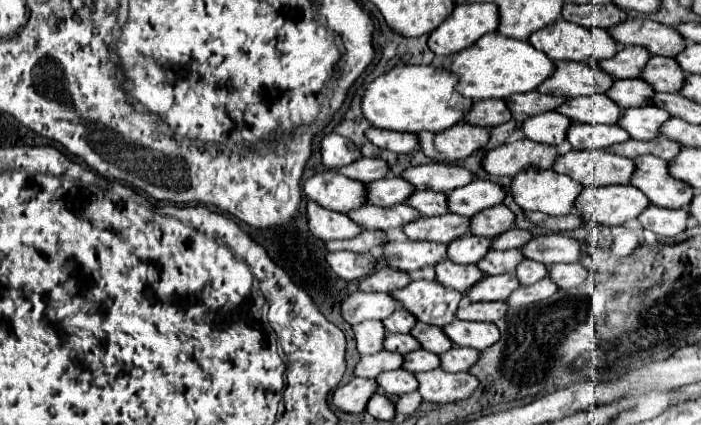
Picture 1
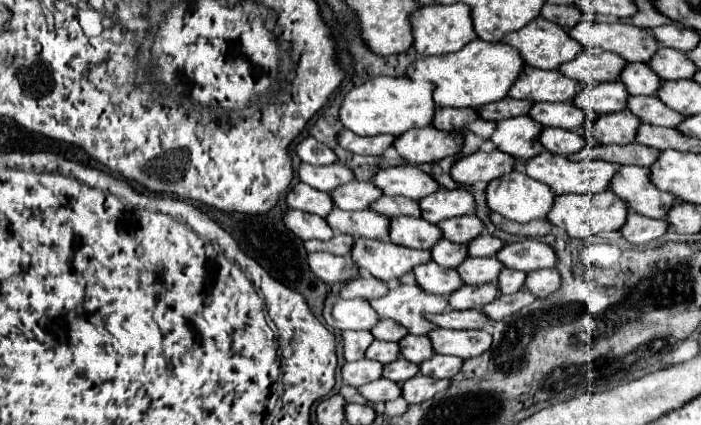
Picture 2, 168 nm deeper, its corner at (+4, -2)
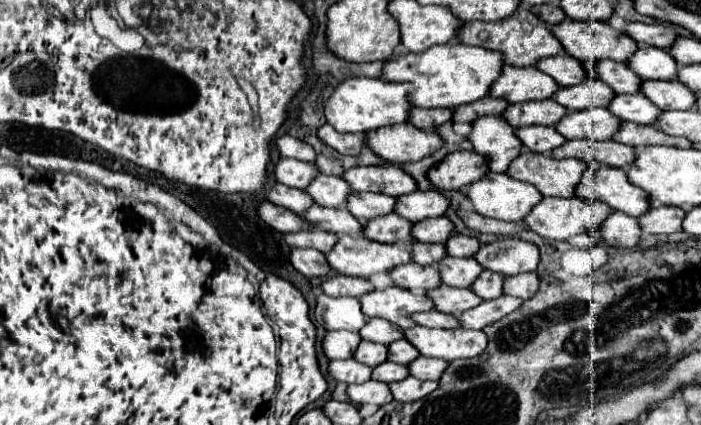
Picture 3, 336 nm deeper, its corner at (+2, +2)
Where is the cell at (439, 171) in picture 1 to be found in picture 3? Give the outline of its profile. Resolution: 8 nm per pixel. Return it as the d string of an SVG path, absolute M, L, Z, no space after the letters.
M378 165L378 167L354 167L342 175L354 191L374 191L392 197L418 191L418 183L398 165Z

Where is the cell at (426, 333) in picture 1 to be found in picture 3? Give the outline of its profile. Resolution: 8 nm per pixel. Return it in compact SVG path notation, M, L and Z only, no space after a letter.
M398 339L394 343L388 345L388 361L394 361L394 363L402 363L402 365L408 365L412 363L418 355L418 349L414 345L410 345L408 339Z

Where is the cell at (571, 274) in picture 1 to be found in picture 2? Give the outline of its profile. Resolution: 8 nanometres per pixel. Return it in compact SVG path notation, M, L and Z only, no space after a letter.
M540 269L526 275L524 289L536 297L548 297L560 287L560 273L556 269Z

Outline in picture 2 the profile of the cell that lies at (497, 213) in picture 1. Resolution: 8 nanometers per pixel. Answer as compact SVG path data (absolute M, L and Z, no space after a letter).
M462 215L462 217L444 219L442 223L438 223L438 229L442 233L442 239L464 245L464 243L472 241L474 237L478 237L482 233L484 225L476 215Z

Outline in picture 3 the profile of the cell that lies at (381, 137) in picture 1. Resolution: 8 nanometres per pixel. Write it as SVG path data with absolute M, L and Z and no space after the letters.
M328 123L318 129L318 137L326 145L330 145L332 149L336 149L342 155L360 155L360 151L366 147L366 141L364 141L366 133L364 135L358 135L358 133L338 133Z

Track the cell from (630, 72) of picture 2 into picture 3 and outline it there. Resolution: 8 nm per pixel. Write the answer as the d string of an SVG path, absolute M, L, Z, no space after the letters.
M610 59L596 61L596 63L586 63L590 77L600 79L608 83L616 93L638 93L642 87L642 79L630 71L628 63L614 63Z

